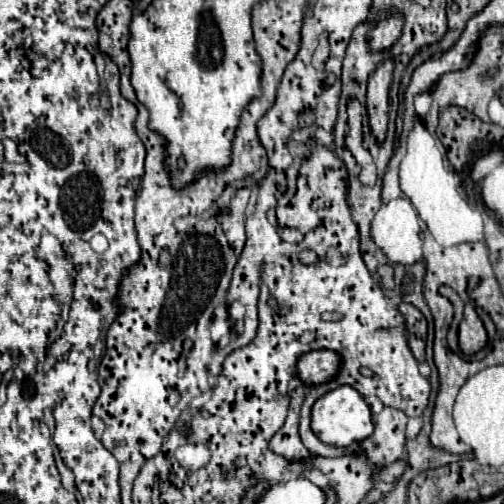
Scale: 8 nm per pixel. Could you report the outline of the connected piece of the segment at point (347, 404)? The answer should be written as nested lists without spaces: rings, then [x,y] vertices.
[[[348,385],[336,387],[336,389],[328,391],[326,395],[322,395],[314,403],[314,407],[312,407],[312,431],[316,433],[316,437],[322,443],[328,443],[328,445],[348,447],[352,443],[360,443],[362,439],[372,435],[370,407],[356,389],[352,389]]]

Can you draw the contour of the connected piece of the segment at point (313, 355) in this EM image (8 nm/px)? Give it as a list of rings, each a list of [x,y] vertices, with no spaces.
[[[326,349],[310,351],[298,359],[294,375],[304,385],[320,385],[334,379],[334,375],[338,373],[338,365],[340,365],[338,353]]]

